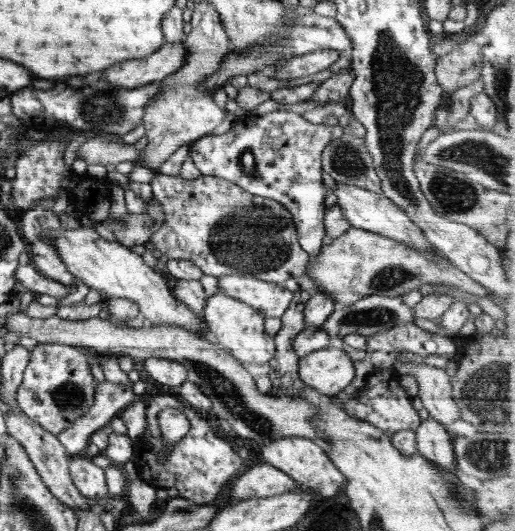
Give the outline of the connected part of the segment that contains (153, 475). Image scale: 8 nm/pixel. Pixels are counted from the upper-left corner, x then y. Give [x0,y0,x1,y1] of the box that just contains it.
[132,393,244,504]

